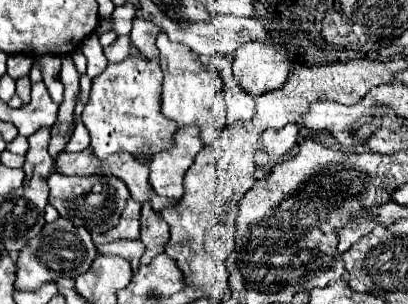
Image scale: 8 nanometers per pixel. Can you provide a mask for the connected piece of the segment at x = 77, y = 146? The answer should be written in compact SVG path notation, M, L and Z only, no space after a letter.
M76 125L76 129L74 129L74 133L72 133L72 137L70 137L70 141L66 143L66 153L74 153L74 151L84 151L86 147L88 147L88 143L90 143L90 137L88 137L88 131L86 131L86 127L84 125Z

